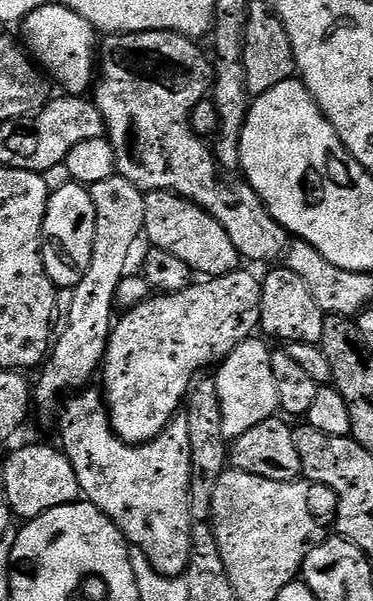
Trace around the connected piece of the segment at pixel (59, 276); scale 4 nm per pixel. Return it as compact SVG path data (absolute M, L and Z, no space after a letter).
M71 182L51 192L42 227L42 257L48 278L55 289L72 290L80 278L84 278L88 262L92 262L93 237L94 207L89 187Z

